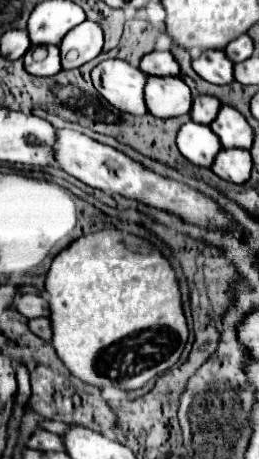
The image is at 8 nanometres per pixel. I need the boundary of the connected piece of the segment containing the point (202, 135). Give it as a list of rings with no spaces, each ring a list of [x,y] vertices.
[[[193,121],[185,123],[179,129],[177,147],[185,159],[189,159],[193,165],[199,167],[211,167],[213,157],[221,151],[217,135],[207,125],[199,125]]]

